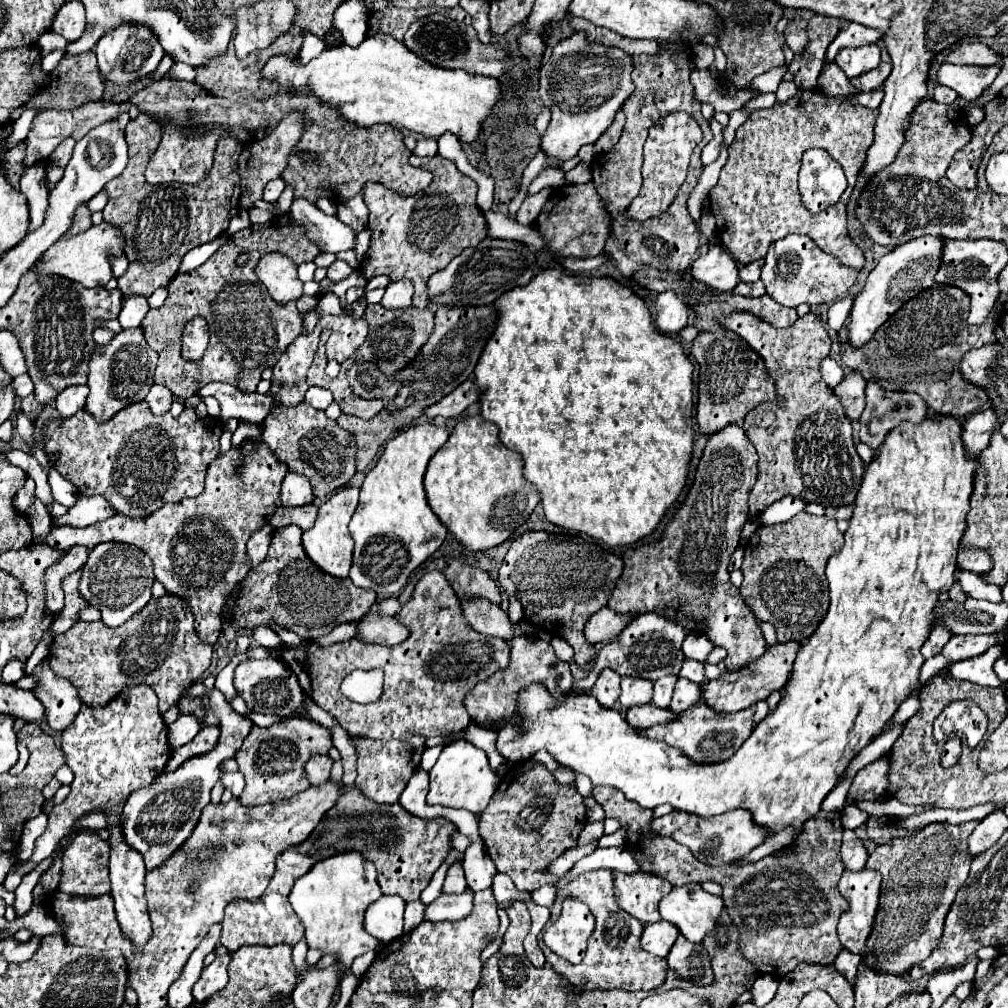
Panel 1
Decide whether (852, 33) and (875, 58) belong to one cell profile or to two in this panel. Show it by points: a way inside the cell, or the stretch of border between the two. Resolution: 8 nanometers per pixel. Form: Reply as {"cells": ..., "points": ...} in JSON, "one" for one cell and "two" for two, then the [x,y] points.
{"cells":"two","points":[[835,62],[835,58],[837,57],[837,54],[839,53],[839,50],[841,50],[841,48],[864,46],[865,44],[876,44]]}

